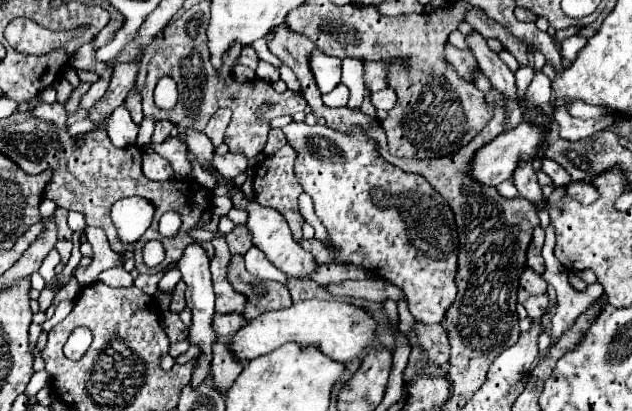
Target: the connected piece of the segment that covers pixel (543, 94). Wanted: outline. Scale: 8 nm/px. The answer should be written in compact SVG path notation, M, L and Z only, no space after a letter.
M537 73L535 79L531 81L531 85L527 87L525 93L525 101L533 103L533 105L549 105L551 101L551 87L549 87L549 77L543 73Z

